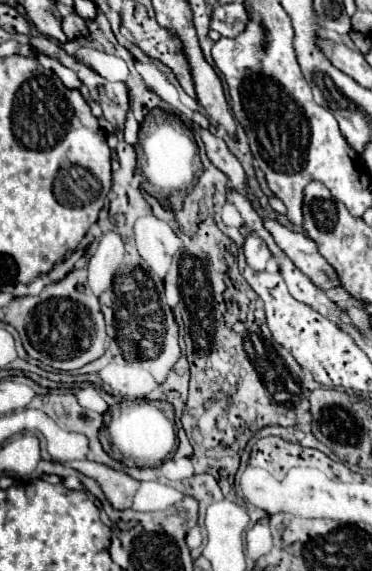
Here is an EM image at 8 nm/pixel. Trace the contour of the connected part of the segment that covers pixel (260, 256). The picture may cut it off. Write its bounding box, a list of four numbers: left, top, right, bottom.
[243,232,271,270]

